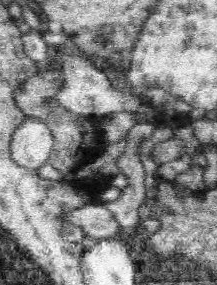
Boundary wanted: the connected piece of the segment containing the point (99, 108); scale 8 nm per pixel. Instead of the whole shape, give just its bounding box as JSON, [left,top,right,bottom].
[54,55,155,117]

